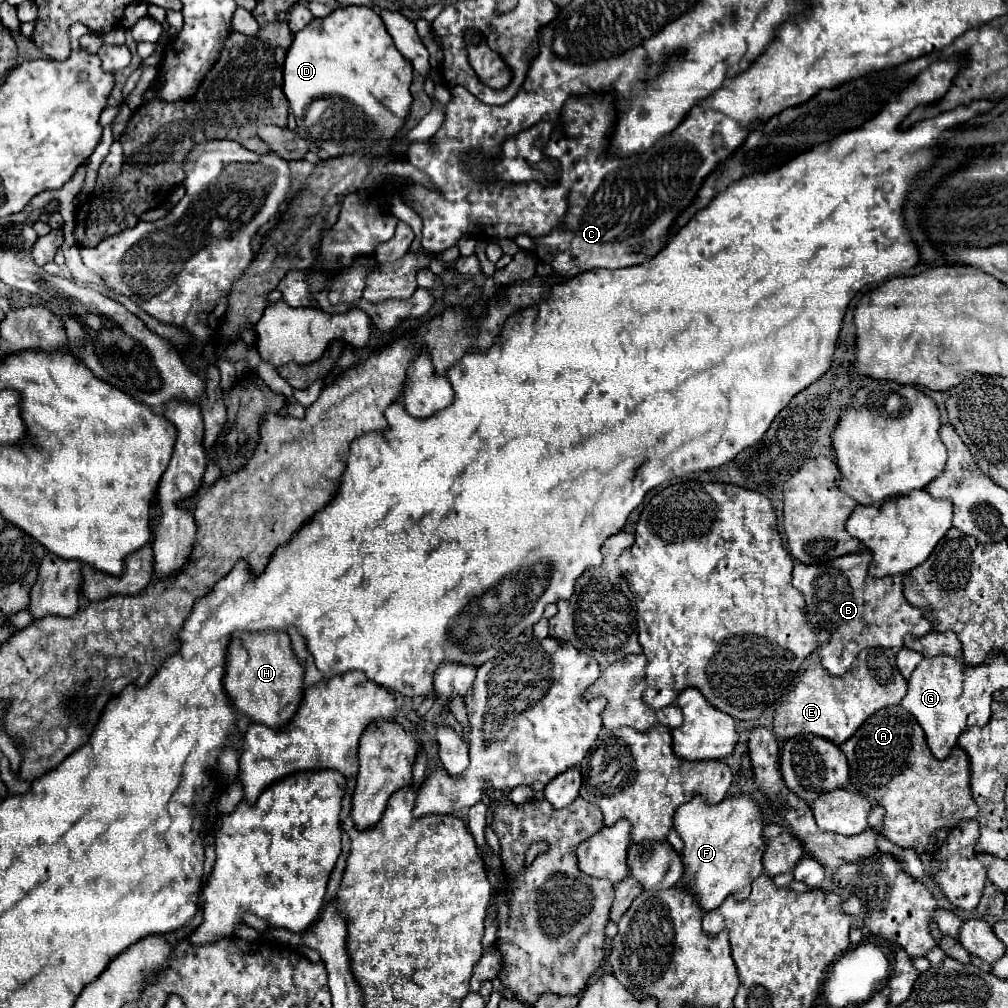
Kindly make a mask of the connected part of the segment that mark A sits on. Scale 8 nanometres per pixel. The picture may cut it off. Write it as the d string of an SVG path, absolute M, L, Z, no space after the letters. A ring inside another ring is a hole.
M888 706L884 710L878 710L840 748L848 756L852 784L864 796L876 800L880 806L886 808L882 832L890 842L894 842L900 848L912 848L918 854L922 852L932 854L944 844L946 836L950 834L948 832L950 828L954 828L960 820L978 816L978 804L974 802L972 792L970 792L968 754L960 746L956 746L946 760L936 760L932 752L928 750L928 742L926 742L926 736L920 724L916 722L916 718L910 712L904 712L902 706Z

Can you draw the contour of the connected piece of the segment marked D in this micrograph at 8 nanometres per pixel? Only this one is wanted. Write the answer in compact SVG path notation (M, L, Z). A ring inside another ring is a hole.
M368 6L338 8L332 14L328 14L326 24L320 18L314 18L306 28L294 34L294 42L288 48L288 54L284 60L282 90L290 102L290 110L296 116L298 134L306 142L312 142L324 152L328 152L332 158L342 154L352 154L356 150L366 150L366 146L374 146L378 140L382 140L380 144L386 146L384 140L394 138L394 134L404 124L404 116L410 110L410 104L412 104L412 96L408 90L410 84L412 84L412 68L408 68L408 62L400 56L400 52L392 44L392 38L386 32L380 16ZM316 100L332 100L332 106L330 106L332 118L326 118L318 124L310 124L306 120L306 112L308 112L308 106Z

